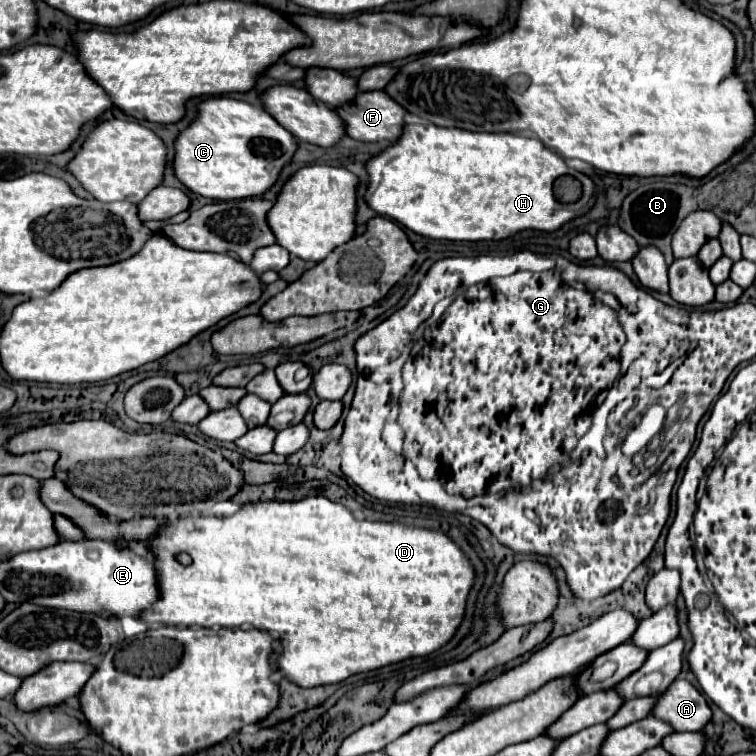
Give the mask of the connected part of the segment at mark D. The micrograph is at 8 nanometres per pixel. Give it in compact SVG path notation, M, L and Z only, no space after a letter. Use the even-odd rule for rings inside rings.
M309 496L299 502L247 504L235 516L223 516L223 518L217 518L217 516L177 518L175 528L171 528L171 532L167 532L167 536L159 536L159 540L151 540L151 544L147 544L147 546L149 546L149 550L153 550L155 566L159 568L161 600L155 608L143 612L141 620L173 624L173 626L205 626L205 628L253 626L253 628L259 628L265 632L277 632L277 638L283 646L283 652L279 658L279 670L291 682L295 682L303 688L339 684L353 674L379 670L383 666L397 664L401 660L415 658L415 656L429 656L431 652L439 650L453 638L453 634L461 626L463 616L465 616L465 602L475 584L475 568L471 566L469 558L443 532L415 528L415 526L389 524L389 522L357 520L351 514L351 510L347 510L343 504L335 504L335 502L327 500L325 496ZM179 552L187 552L193 558L193 562L189 566L175 562L175 554L179 554Z

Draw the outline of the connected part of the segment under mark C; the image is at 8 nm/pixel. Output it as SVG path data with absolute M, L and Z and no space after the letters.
M209 98L199 104L197 120L175 142L175 174L193 192L215 200L243 200L265 194L299 148L297 138L285 130L265 108L235 98Z

